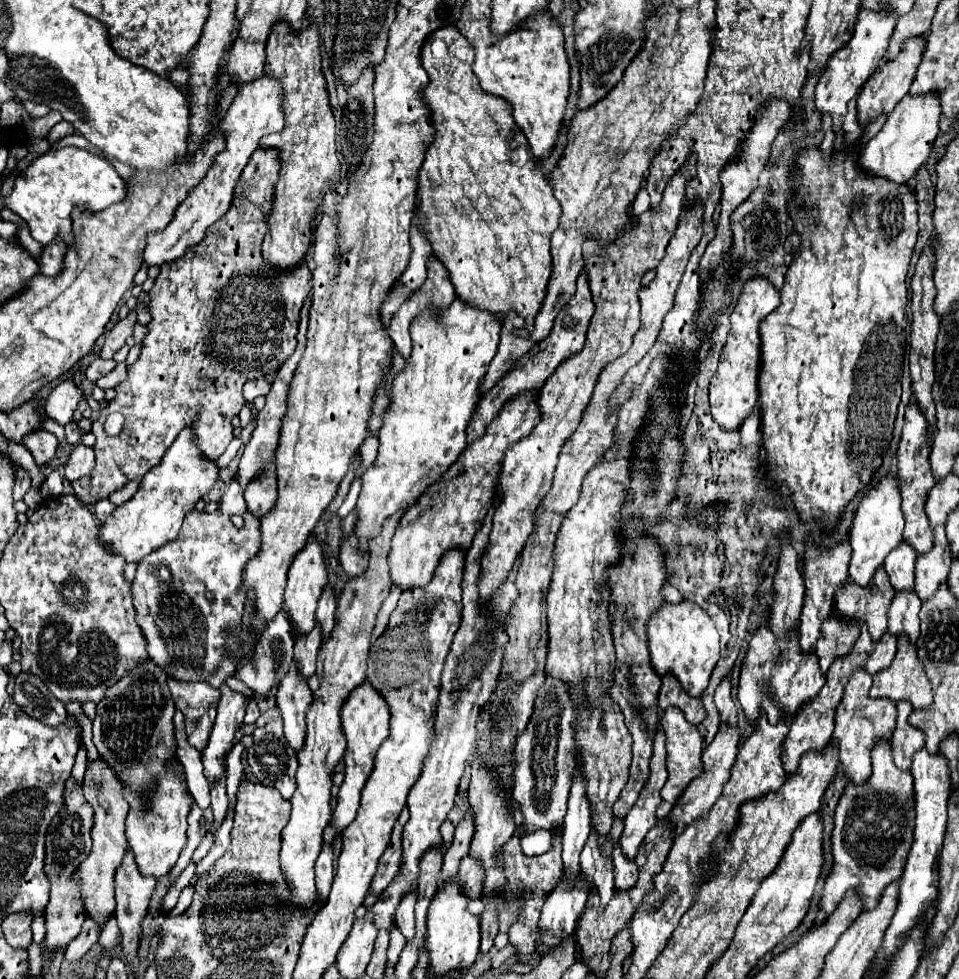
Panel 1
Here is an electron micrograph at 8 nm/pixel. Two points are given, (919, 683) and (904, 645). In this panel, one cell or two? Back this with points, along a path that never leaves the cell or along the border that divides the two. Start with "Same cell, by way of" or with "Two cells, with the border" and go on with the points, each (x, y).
Same cell, by way of (912, 678)

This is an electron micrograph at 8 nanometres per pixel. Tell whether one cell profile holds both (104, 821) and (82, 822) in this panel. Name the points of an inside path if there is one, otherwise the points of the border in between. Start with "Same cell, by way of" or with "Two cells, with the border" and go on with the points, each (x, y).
Two cells, with the border (82, 785), (83, 794), (87, 802), (94, 808), (94, 826), (91, 830), (92, 848), (74, 875), (74, 879), (82, 884), (81, 898), (83, 902)

